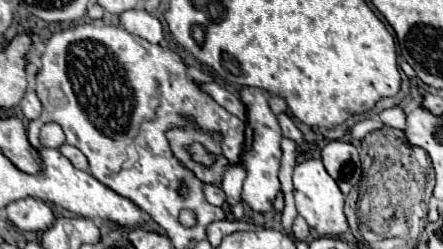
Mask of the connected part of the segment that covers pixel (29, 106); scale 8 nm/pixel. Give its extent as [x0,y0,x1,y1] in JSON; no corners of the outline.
[20,90,42,120]

